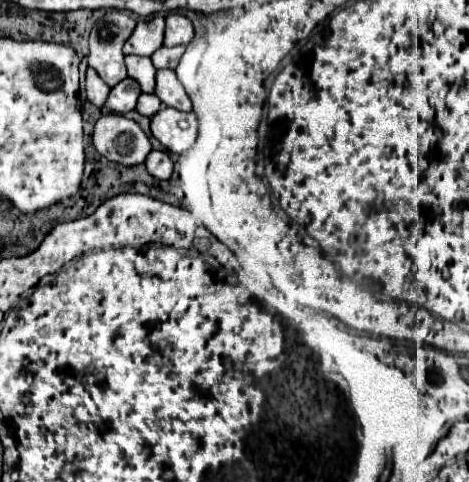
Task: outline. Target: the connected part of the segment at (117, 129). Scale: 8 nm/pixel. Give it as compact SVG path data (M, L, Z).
M105 113L95 123L95 149L109 161L121 165L143 163L151 151L151 143L137 121L119 113Z

